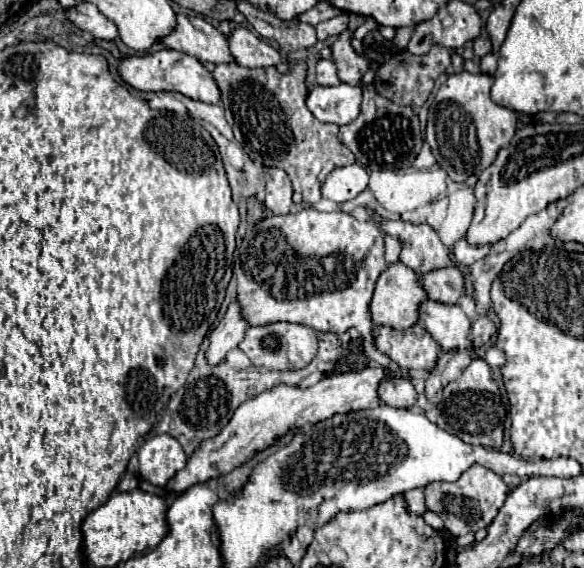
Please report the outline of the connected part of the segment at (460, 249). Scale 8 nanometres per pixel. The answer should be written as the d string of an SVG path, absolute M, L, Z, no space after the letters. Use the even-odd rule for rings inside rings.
M462 236L460 240L456 240L454 246L452 246L452 252L454 252L456 260L460 264L464 264L464 266L474 264L476 260L482 260L490 250L492 250L490 244L486 244L486 246L472 246L472 244L468 244L466 236Z

